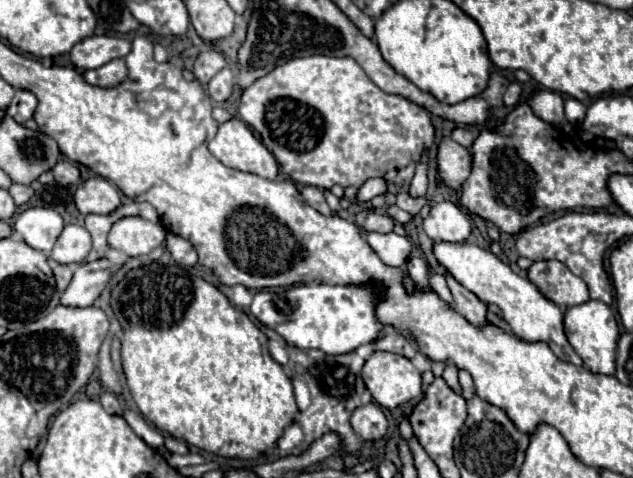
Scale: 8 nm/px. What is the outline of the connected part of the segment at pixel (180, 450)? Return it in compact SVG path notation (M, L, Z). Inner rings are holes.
M166 436L164 446L166 446L166 450L172 452L172 454L188 454L188 446L186 446L186 442L176 440L176 438L172 438L172 436Z

